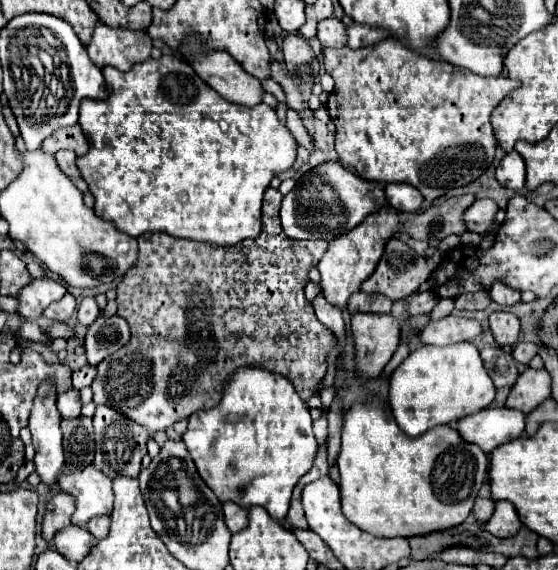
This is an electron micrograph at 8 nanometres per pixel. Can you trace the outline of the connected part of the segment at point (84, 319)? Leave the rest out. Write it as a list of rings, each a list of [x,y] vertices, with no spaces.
[[[85,297],[81,303],[79,303],[79,309],[77,309],[77,317],[79,317],[79,323],[81,325],[91,325],[97,317],[99,317],[99,307],[95,303],[93,297]]]

